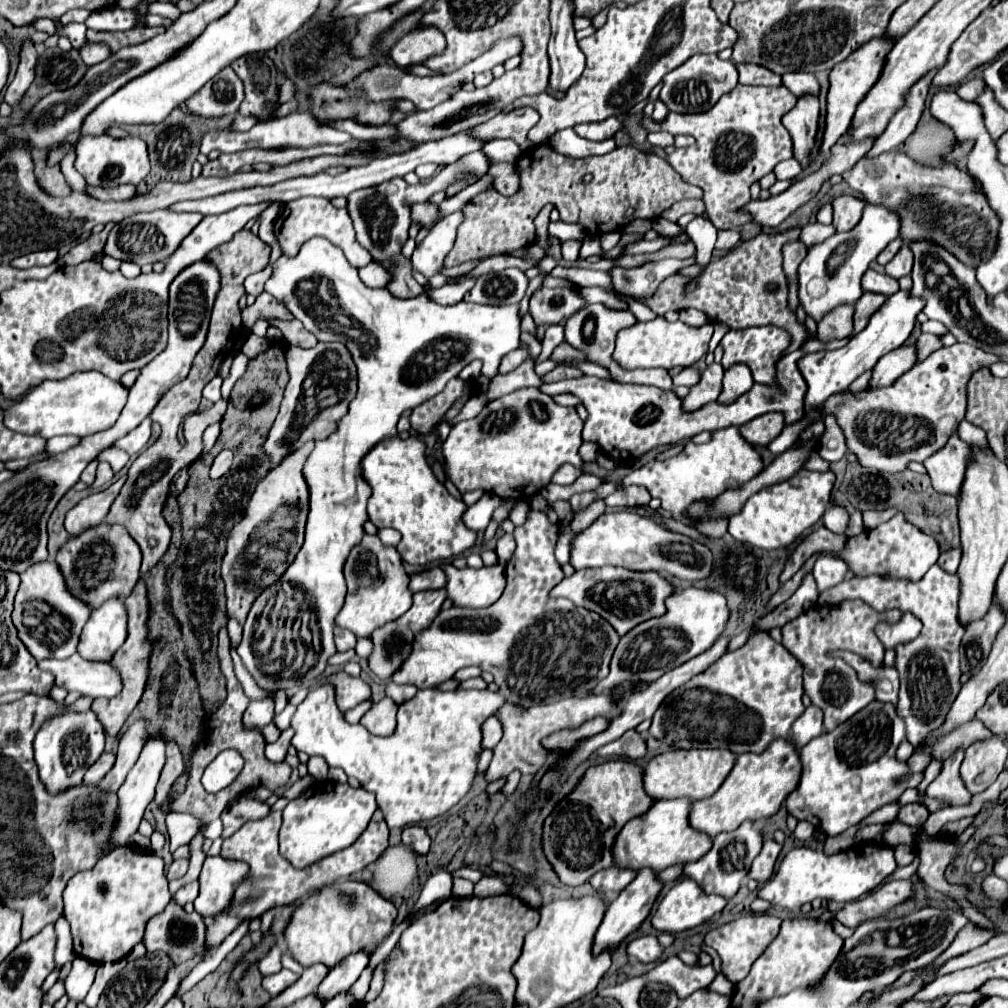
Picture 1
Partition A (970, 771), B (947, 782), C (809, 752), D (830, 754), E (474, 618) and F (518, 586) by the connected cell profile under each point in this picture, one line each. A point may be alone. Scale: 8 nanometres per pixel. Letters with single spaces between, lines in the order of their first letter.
A
B
C D
E F

